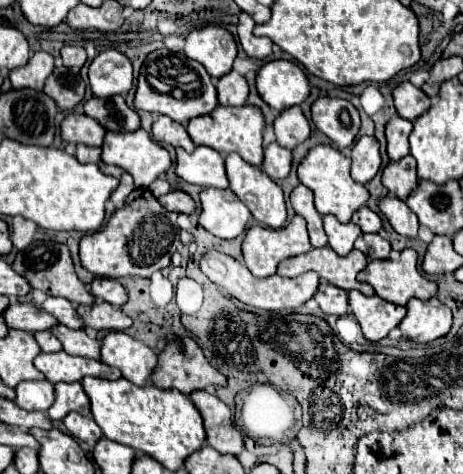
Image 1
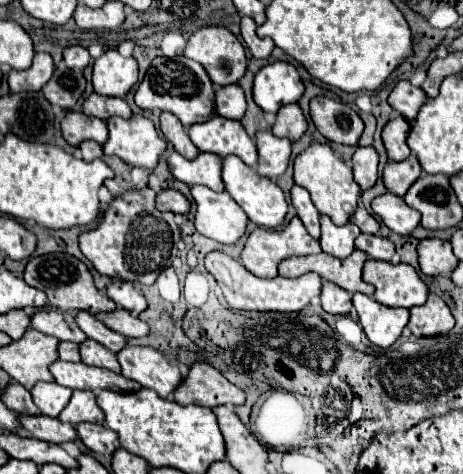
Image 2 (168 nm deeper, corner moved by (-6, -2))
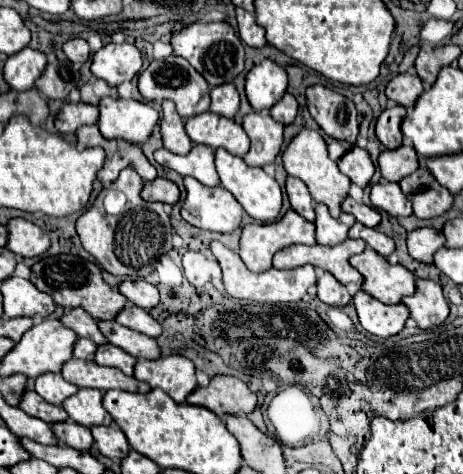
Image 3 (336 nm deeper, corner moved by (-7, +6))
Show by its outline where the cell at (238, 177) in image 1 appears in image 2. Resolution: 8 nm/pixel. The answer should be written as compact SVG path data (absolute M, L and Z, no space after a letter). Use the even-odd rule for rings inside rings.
M227 156L223 160L223 172L221 172L225 190L231 194L231 198L243 208L243 212L247 214L247 218L263 228L277 228L281 226L285 214L287 214L287 202L285 202L285 194L283 190L273 184L269 178L259 176L255 170L247 168L247 164L243 164L243 160L239 160L237 156Z

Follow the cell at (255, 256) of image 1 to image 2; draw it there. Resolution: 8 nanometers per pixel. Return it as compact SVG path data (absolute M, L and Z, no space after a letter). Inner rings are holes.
M295 216L285 228L281 230L265 230L265 228L255 228L247 242L245 242L245 248L241 252L241 260L243 260L243 266L259 276L259 278L275 278L277 276L277 264L289 256L305 256L305 254L319 254L321 252L321 246L315 238L309 236L309 232L305 232L305 226L303 222Z

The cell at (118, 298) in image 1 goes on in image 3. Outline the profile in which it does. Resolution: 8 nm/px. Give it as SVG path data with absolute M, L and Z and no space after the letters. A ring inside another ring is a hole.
M124 280L120 284L120 294L124 294L132 304L150 310L160 302L160 294L156 286L146 280Z

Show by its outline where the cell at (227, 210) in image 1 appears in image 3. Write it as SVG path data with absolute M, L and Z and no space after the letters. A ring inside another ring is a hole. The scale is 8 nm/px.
M192 176L184 178L186 200L182 204L182 218L202 230L210 232L234 232L244 210L236 204L236 198L224 188L208 188L196 182Z

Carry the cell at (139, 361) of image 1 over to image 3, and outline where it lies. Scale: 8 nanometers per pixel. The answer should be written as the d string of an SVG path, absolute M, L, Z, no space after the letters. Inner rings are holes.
M180 354L160 356L156 360L138 358L134 376L148 382L152 388L164 390L176 402L184 402L186 396L196 388L194 364Z

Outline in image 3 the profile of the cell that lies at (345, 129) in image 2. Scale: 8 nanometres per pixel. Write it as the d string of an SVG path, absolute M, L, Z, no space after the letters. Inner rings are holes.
M310 86L306 90L306 100L312 118L328 136L350 144L356 142L360 124L352 100L324 86Z

